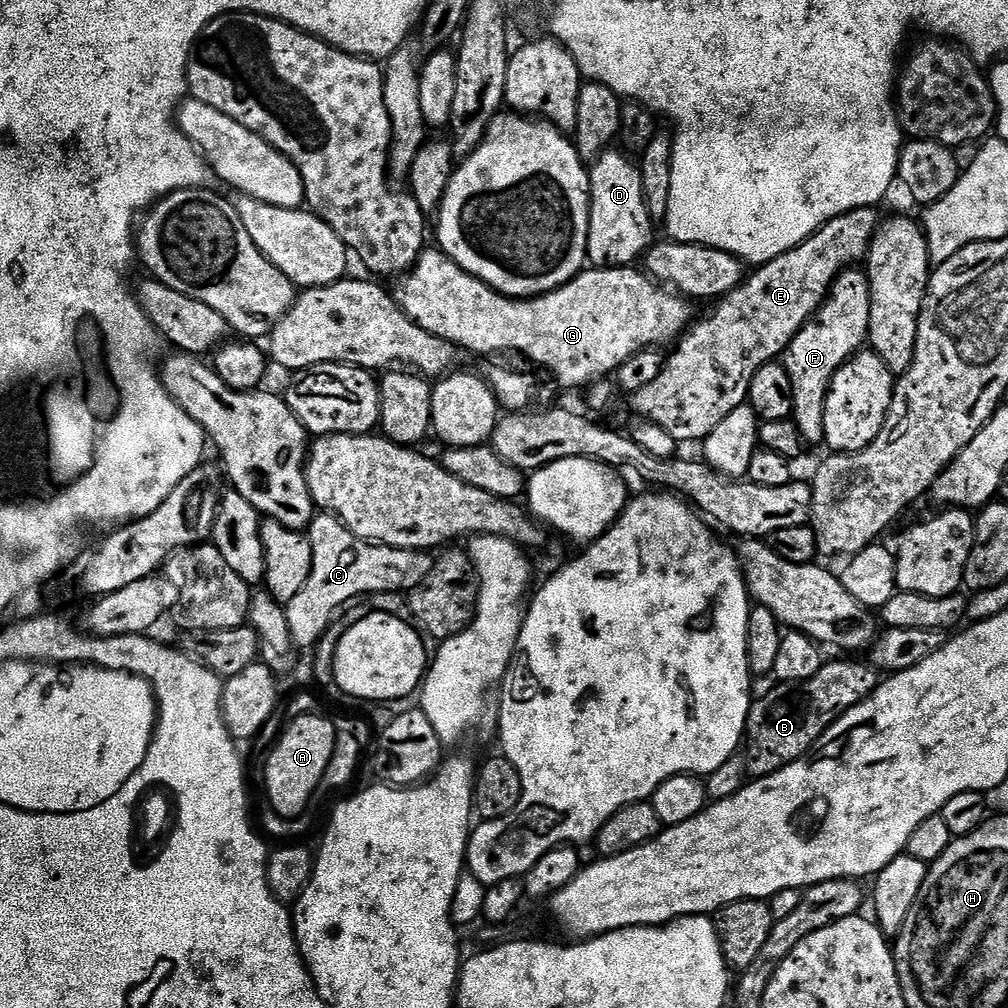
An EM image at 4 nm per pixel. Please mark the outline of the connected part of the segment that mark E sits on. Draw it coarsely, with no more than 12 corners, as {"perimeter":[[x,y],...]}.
{"perimeter":[[876,208],[827,220],[681,335],[631,397],[703,442],[745,404],[832,283],[867,257]]}

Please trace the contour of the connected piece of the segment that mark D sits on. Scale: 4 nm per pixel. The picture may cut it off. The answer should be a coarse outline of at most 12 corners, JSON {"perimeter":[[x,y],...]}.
{"perimeter":[[639,163],[591,165],[587,263],[635,265],[654,244]]}

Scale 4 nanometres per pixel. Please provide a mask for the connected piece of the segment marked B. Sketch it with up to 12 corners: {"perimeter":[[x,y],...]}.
{"perimeter":[[856,658],[777,683],[748,715],[752,778],[803,760],[880,685]]}

